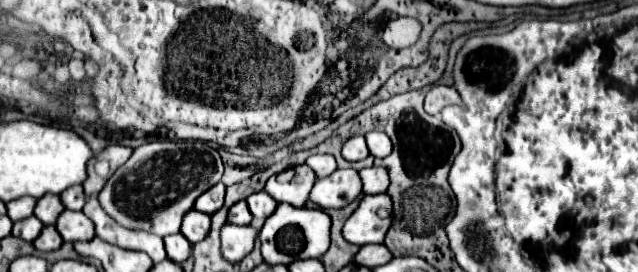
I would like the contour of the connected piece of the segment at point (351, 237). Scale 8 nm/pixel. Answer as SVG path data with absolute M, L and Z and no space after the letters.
M376 194L376 196L364 196L358 204L358 208L352 212L352 216L344 222L344 238L350 244L382 244L384 236L390 228L390 218L380 218L378 208L392 206L392 200L388 194Z

